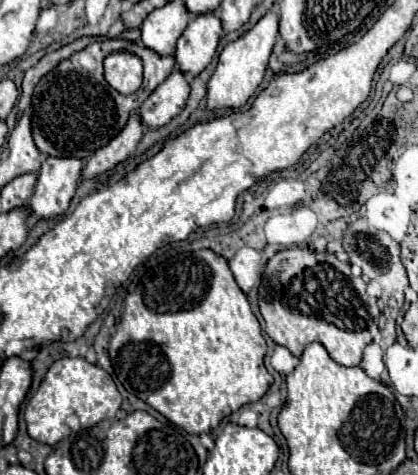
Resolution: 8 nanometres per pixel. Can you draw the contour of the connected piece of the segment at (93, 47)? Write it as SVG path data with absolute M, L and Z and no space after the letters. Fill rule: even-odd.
M101 39L55 65L33 91L31 131L35 147L49 157L75 157L85 163L97 149L105 147L127 125L129 117L139 111L141 103L171 75L175 59L159 59L141 43L123 39ZM113 53L133 53L143 61L143 85L131 93L117 93L103 77L103 59Z

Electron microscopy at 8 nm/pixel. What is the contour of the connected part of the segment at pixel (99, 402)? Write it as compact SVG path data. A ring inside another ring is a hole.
M83 357L57 359L49 367L39 389L33 393L33 397L27 403L27 409L25 409L27 433L35 441L57 445L59 441L69 437L69 427L65 423L69 415L77 415L81 421L81 427L91 427L101 421L113 419L121 407L121 401L123 399L121 399L121 393L117 391L113 377L99 365L93 365Z

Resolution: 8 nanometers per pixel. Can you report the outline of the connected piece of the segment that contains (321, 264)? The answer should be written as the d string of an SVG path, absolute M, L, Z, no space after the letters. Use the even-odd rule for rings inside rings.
M289 247L277 251L263 271L263 281L259 285L259 311L265 319L265 333L277 343L287 347L295 357L301 357L303 349L319 341L333 361L353 367L361 363L363 349L373 341L373 337L379 333L377 325L381 319L379 301L375 297L367 295L367 283L361 277L355 277L351 273L349 261L339 261L337 255L327 251L309 251L301 247Z

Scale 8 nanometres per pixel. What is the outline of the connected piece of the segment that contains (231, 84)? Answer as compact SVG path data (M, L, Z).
M267 13L251 31L247 31L243 37L229 43L221 51L217 67L211 75L211 79L207 81L205 109L239 109L239 107L247 105L249 97L255 93L255 89L263 81L267 59L271 55L271 49L273 49L273 43L277 39L277 35L279 35L277 29L279 29L277 15Z

